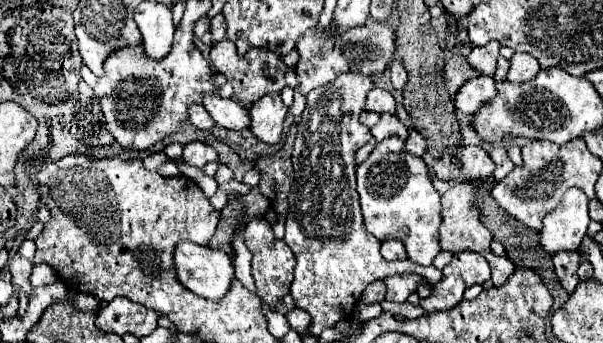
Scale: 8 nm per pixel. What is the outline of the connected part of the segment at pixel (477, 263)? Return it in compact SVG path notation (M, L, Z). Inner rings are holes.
M460 251L452 257L452 263L442 269L444 277L440 283L432 285L432 295L428 299L422 299L420 305L428 313L436 311L448 311L454 309L468 287L472 285L484 285L490 279L490 267L486 259L472 251Z

